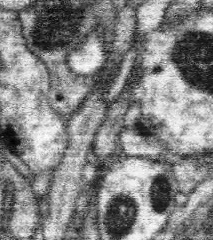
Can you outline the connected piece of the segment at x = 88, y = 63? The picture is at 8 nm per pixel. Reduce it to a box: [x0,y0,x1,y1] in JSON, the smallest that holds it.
[66,30,108,75]

